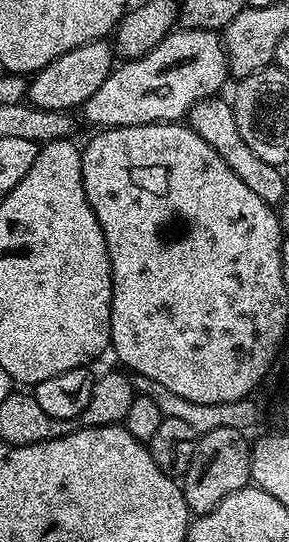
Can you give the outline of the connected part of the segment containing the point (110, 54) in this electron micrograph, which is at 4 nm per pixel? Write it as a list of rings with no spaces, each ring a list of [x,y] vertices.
[[[106,39],[94,40],[77,50],[69,50],[69,54],[61,54],[61,58],[30,77],[26,99],[34,107],[48,108],[54,112],[82,109],[83,103],[101,90],[116,60],[117,53]]]

